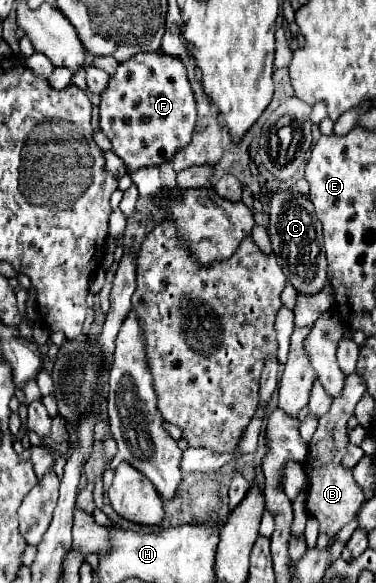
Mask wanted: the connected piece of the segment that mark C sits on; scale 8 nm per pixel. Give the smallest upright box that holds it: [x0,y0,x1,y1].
[269,191,327,297]

